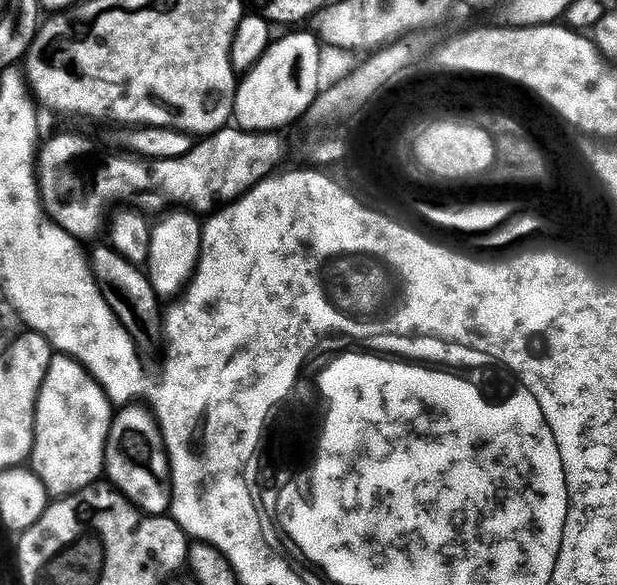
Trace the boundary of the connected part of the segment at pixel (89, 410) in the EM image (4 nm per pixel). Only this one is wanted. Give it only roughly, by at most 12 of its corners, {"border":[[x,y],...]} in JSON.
{"border":[[52,357],[29,459],[52,499],[104,477],[111,401]]}

